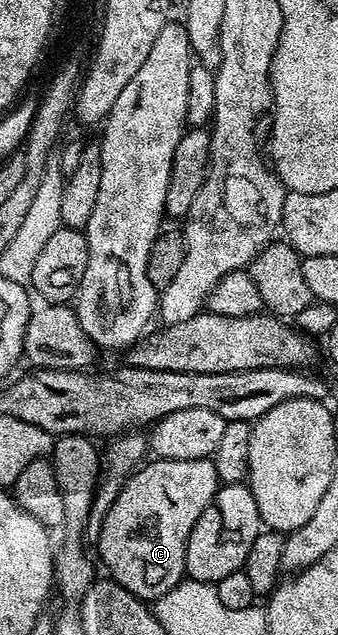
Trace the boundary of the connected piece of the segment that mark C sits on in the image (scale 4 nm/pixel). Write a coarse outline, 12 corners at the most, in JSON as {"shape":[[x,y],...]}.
{"shape":[[151,460],[104,515],[97,560],[153,603],[220,484],[213,460]]}

